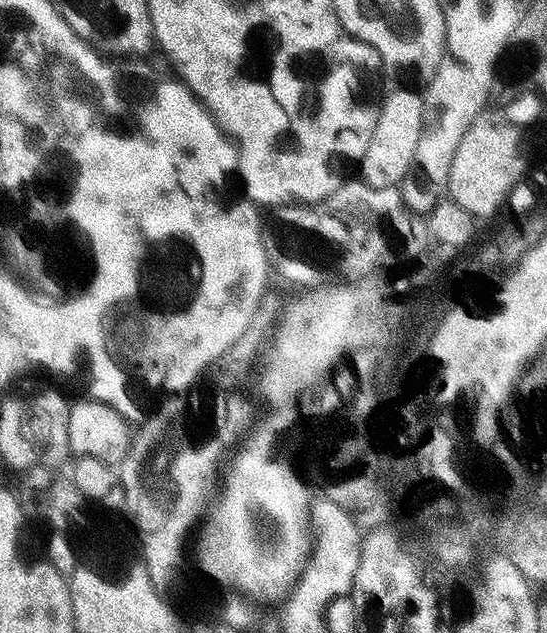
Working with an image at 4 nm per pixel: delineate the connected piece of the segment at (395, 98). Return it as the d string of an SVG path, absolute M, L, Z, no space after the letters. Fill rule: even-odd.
M401 87L398 91L389 91L380 100L379 121L375 121L375 133L371 133L371 141L367 144L367 153L359 160L359 178L361 182L375 189L387 189L404 184L410 178L409 170L414 170L419 149L419 133L423 133L423 95L420 90L412 91L409 87Z

